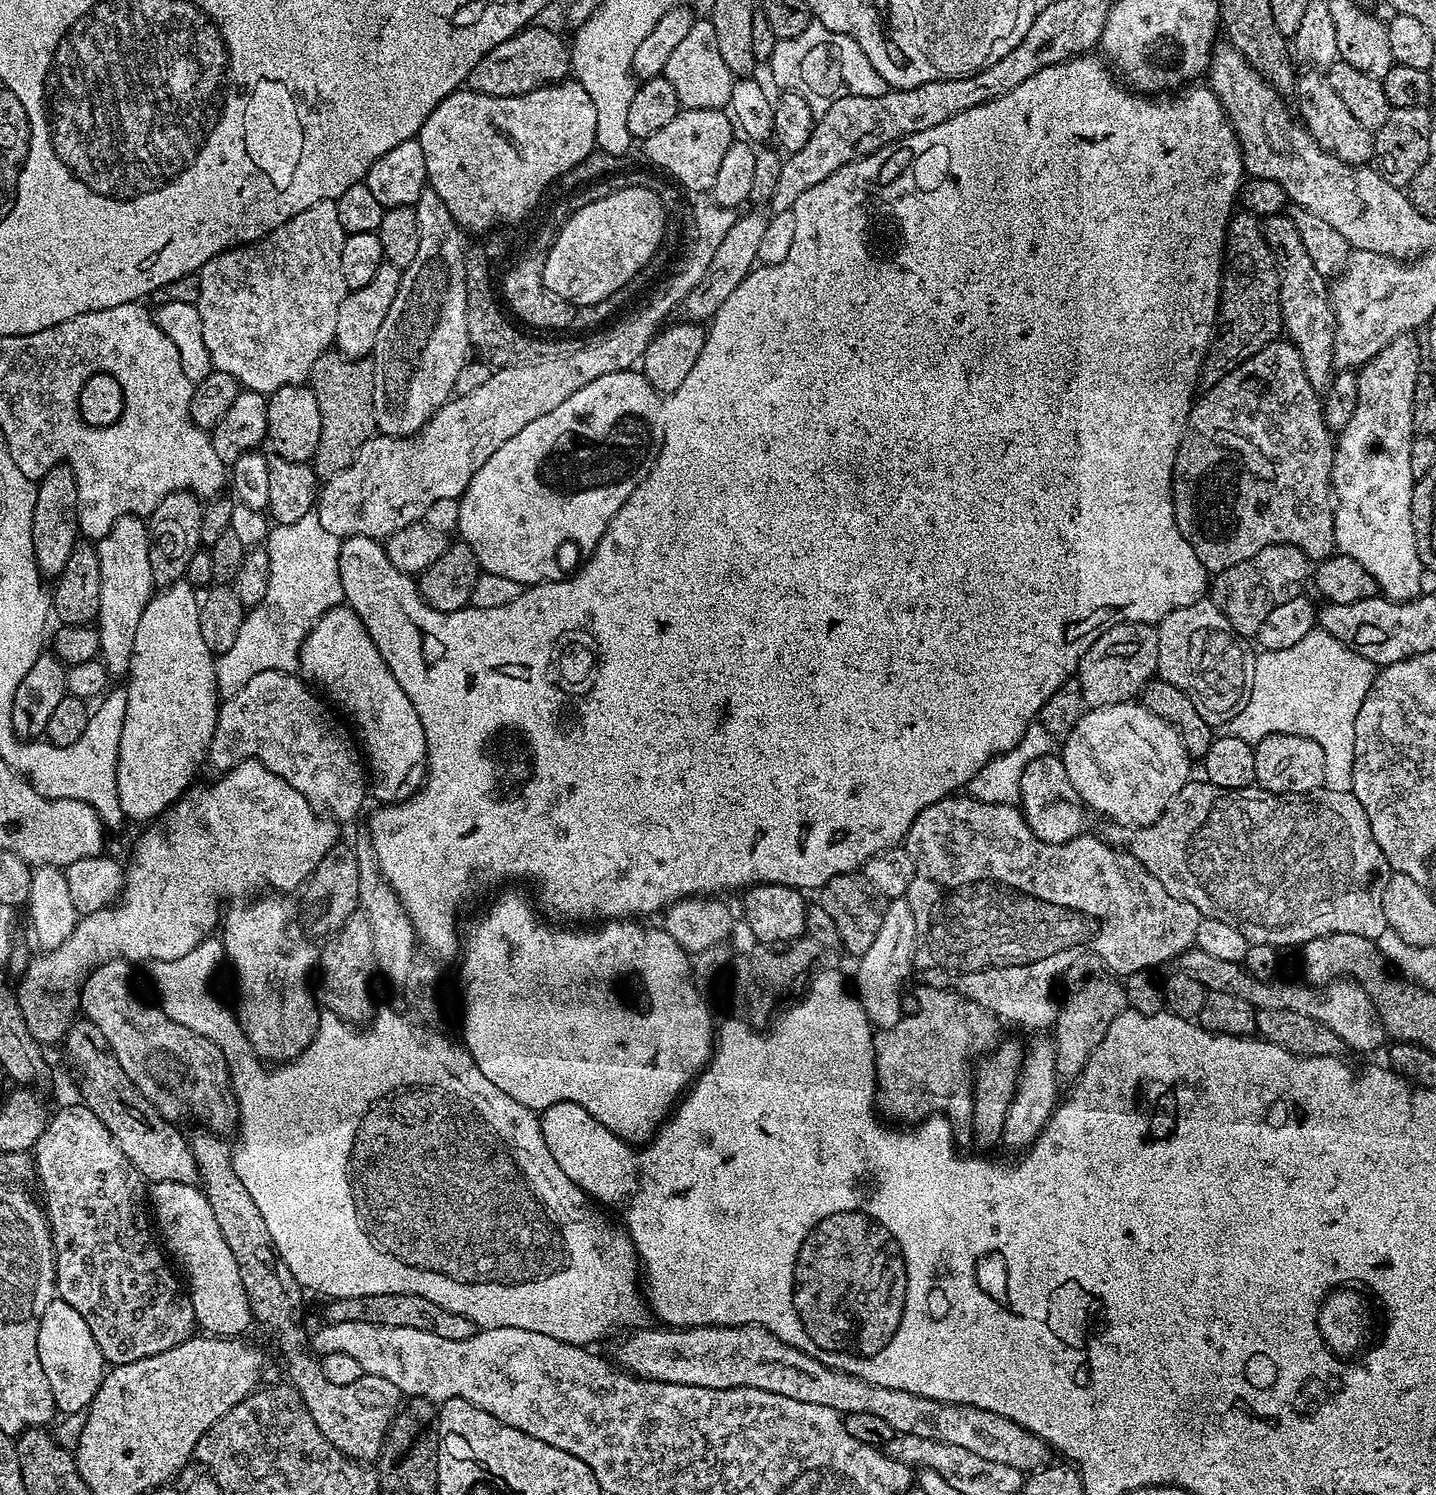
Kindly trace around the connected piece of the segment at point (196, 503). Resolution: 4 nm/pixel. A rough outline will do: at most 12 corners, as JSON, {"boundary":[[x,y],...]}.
{"boundary":[[166,494],[147,517],[152,583],[184,580],[204,504]]}

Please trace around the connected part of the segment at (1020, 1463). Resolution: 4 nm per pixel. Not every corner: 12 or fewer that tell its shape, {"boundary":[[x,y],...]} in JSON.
{"boundary":[[757,1324],[655,1326],[621,1369],[753,1388],[1031,1474],[1050,1449],[1010,1418],[866,1382]]}

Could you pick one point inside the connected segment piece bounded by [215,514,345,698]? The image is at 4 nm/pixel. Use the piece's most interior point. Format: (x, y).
(304, 582)

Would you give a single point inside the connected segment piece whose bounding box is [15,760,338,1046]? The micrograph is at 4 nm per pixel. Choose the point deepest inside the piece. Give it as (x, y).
(252, 830)

